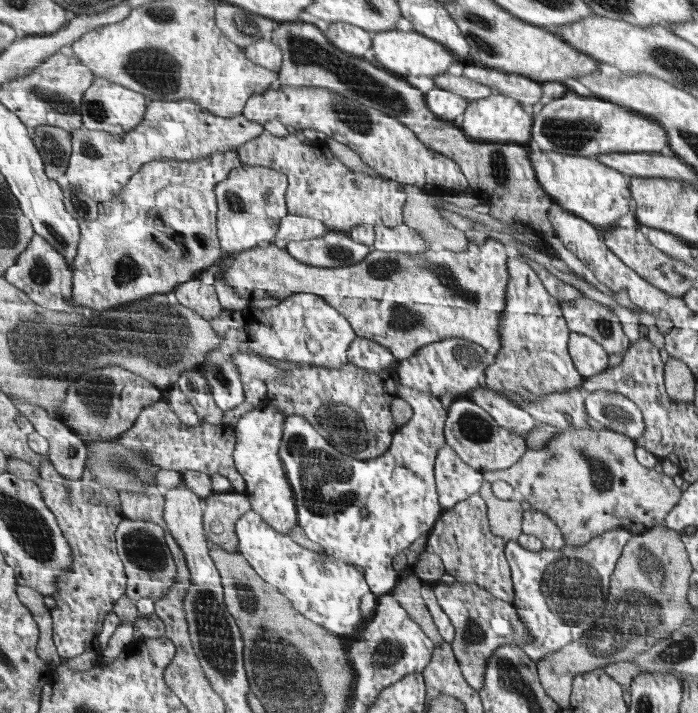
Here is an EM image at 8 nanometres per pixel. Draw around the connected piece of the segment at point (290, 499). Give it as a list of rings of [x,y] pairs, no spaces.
[[[264,403],[245,414],[236,424],[238,442],[234,454],[236,467],[246,480],[245,494],[250,497],[253,511],[259,513],[279,533],[285,534],[298,525],[295,491],[286,475],[286,465],[279,454],[286,417],[279,407]]]

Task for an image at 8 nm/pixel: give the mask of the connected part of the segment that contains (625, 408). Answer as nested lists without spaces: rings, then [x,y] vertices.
[[[599,390],[586,394],[586,411],[605,428],[637,440],[646,432],[646,419],[639,405],[622,393]]]

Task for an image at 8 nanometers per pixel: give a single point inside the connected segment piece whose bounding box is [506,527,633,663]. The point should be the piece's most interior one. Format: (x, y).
(560, 595)

